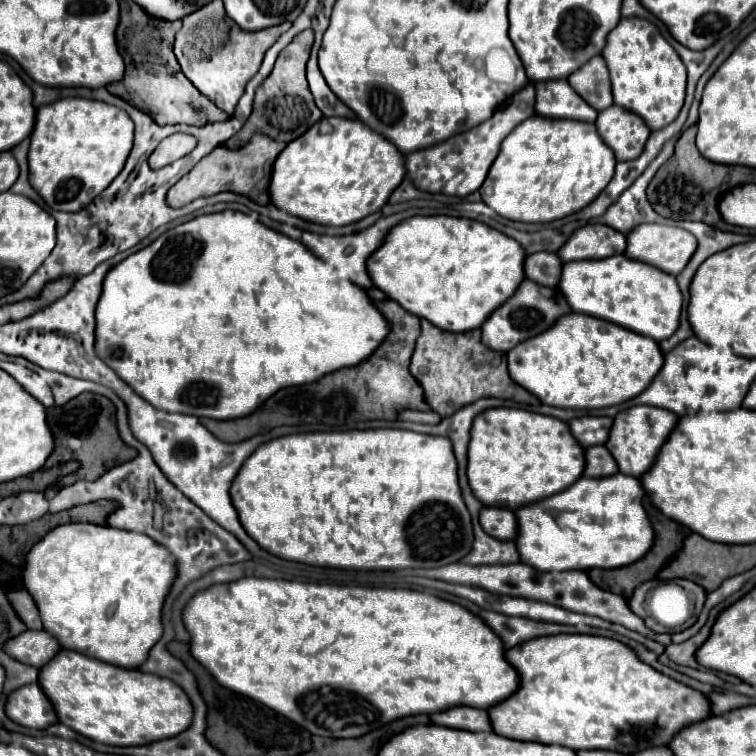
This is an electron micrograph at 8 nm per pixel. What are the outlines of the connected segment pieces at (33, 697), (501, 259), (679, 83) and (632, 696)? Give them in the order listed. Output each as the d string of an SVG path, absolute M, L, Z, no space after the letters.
M37 683L23 685L21 689L9 693L5 701L5 715L11 721L31 729L45 729L57 723L55 711L51 709L51 703L45 699Z
M415 215L397 223L395 229L385 235L381 247L369 255L367 269L373 285L381 289L389 299L401 303L405 311L431 321L439 329L461 333L481 327L483 321L497 309L497 305L515 293L525 277L523 259L525 251L521 245L517 245L517 241L487 227L485 223L449 215Z
M623 17L609 33L603 49L613 85L613 101L645 119L651 131L669 125L681 111L685 99L685 65L659 29L641 17Z
M595 635L535 637L533 641L507 649L505 659L519 673L519 689L511 697L489 707L487 713L489 721L493 721L493 731L509 739L555 743L575 751L617 749L621 753L635 753L647 747L667 745L681 727L709 717L709 701L703 693L645 665L629 647L615 639Z

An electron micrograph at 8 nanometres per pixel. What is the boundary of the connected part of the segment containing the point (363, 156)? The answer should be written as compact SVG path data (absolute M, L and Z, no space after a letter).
M323 117L307 133L291 141L273 165L271 177L271 199L279 209L289 211L301 219L321 225L349 225L363 217L377 213L391 197L397 183L405 179L405 157L403 153L381 133L369 129L359 119Z

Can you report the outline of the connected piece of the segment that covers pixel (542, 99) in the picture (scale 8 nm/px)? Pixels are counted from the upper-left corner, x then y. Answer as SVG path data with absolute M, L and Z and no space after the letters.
M541 81L535 87L537 87L535 111L543 117L577 119L593 123L599 115L583 97L577 97L577 93L567 81Z

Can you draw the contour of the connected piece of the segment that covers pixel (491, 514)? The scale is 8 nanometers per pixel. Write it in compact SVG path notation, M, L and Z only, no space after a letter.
M483 507L481 511L481 527L495 539L513 541L517 535L515 513L503 507Z

